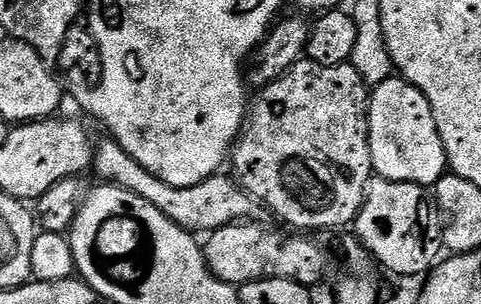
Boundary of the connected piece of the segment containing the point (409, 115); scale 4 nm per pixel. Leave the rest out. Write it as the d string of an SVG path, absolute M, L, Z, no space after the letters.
M393 76L370 91L367 131L371 168L378 177L431 188L448 173L447 153L437 132L429 100L425 100L423 93L406 78Z

